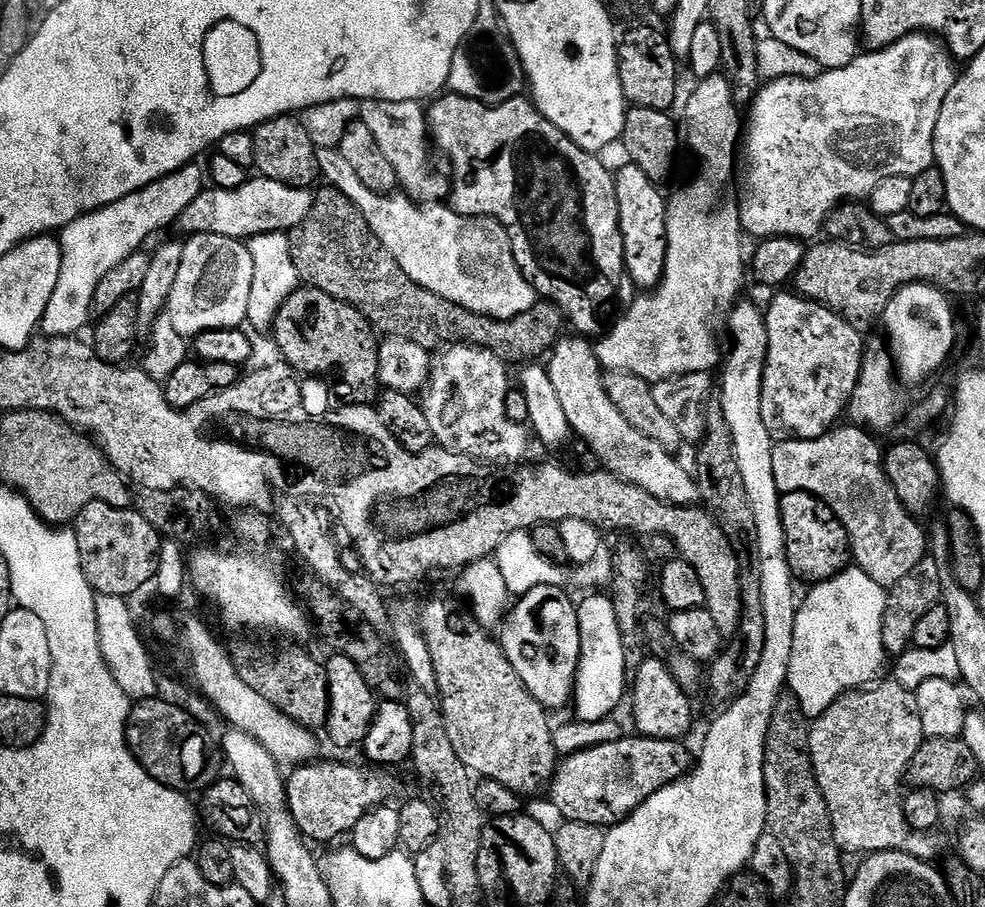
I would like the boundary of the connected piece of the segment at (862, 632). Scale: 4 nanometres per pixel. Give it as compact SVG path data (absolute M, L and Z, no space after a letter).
M855 566L811 588L796 611L787 687L796 695L799 711L815 718L845 692L871 685L879 677L876 675L888 660L882 640L888 594L872 576Z

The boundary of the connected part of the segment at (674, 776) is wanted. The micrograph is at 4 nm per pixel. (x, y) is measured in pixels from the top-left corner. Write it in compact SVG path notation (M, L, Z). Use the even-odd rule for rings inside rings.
M631 735L587 748L559 761L550 781L550 789L552 804L564 820L601 826L618 824L621 820L627 820L639 804L646 802L646 798L675 780L681 780L689 771L694 756L688 753L687 743Z

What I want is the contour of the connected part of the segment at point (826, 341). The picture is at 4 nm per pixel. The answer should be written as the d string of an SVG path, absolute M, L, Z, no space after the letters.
M777 291L768 312L766 308L768 355L764 358L764 381L760 387L762 422L777 441L816 440L833 431L835 420L845 415L860 377L866 345L858 329L832 309L795 291L784 291Z

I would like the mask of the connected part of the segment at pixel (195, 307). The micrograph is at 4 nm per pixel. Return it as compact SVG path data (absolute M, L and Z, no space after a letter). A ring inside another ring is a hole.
M207 232L196 236L196 245L185 247L182 266L174 282L170 312L176 315L175 331L185 338L215 328L240 328L247 321L248 298L254 280L254 263L247 243Z

